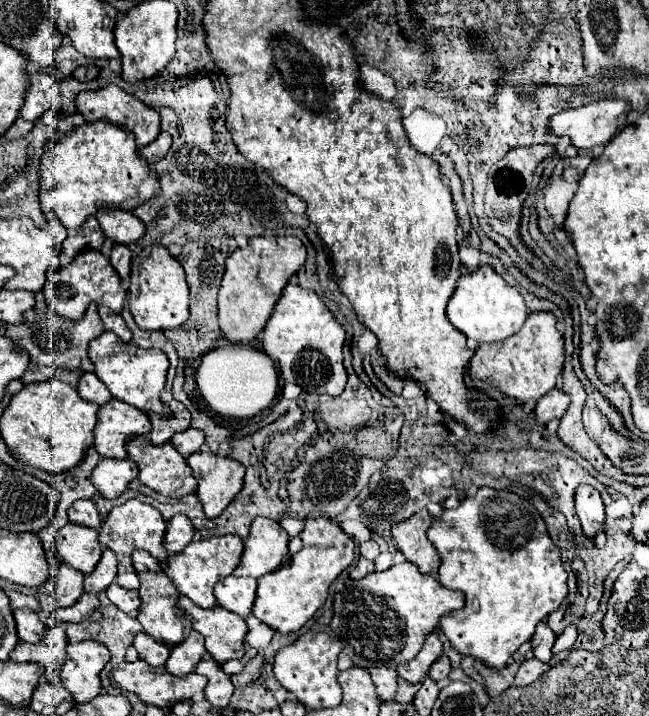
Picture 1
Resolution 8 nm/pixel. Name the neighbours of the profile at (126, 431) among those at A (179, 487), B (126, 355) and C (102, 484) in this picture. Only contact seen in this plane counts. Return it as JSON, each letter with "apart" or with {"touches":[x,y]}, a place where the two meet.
{"A":{"touches":[130,440]},"B":{"touches":[126,403]},"C":{"touches":[114,459]}}

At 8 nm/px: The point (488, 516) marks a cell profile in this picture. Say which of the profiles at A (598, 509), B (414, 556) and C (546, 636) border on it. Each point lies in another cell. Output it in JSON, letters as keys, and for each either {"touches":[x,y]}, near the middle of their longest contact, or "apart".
{"A":"apart","B":{"touches":[434,546]},"C":{"touches":[534,631]}}

